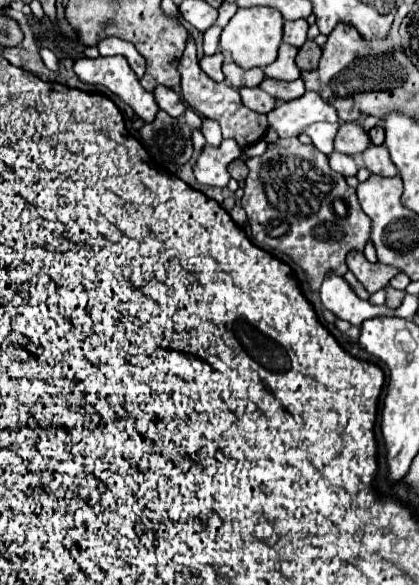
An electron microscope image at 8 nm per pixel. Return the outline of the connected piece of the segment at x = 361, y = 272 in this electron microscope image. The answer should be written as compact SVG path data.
M354 251L354 253L350 253L346 257L346 265L356 275L356 279L364 285L364 289L368 293L376 293L378 289L386 287L388 281L394 275L400 273L396 267L390 267L390 265L382 265L382 263L372 265L372 263L368 263L366 257L362 253L358 253L358 251Z

